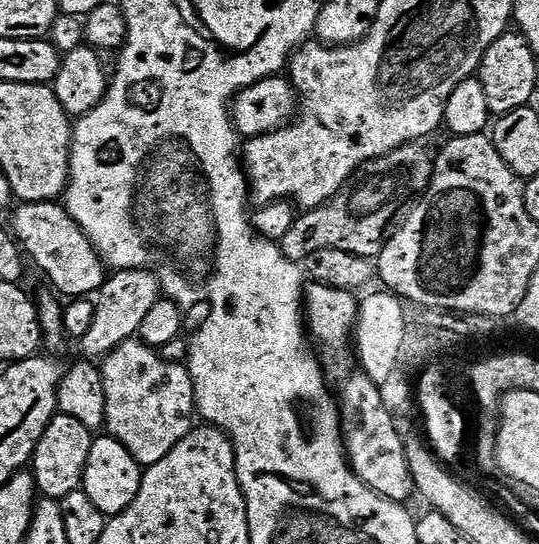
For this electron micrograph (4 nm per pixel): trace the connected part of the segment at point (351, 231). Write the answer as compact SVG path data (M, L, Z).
M418 142L405 144L370 160L358 169L353 183L334 199L319 208L303 211L280 241L285 256L305 262L316 250L344 250L357 256L378 257L394 237L408 209L428 190L434 173L434 156L422 147L426 146Z

